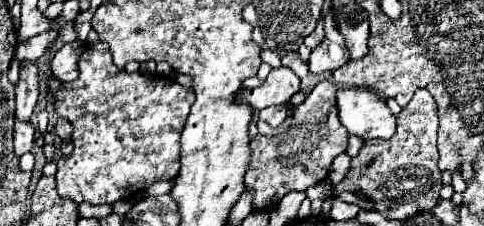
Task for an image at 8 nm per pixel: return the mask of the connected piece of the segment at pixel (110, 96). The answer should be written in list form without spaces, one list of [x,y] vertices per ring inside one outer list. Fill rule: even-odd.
[[[104,42],[86,46],[78,60],[80,76],[74,82],[62,84],[54,110],[58,116],[68,118],[74,126],[72,156],[56,162],[56,190],[58,196],[70,198],[76,204],[112,204],[120,198],[130,198],[146,190],[146,186],[158,180],[172,180],[180,170],[180,134],[186,124],[186,116],[194,102],[194,92],[180,86],[172,78],[158,74],[128,74],[114,66],[112,54]]]

